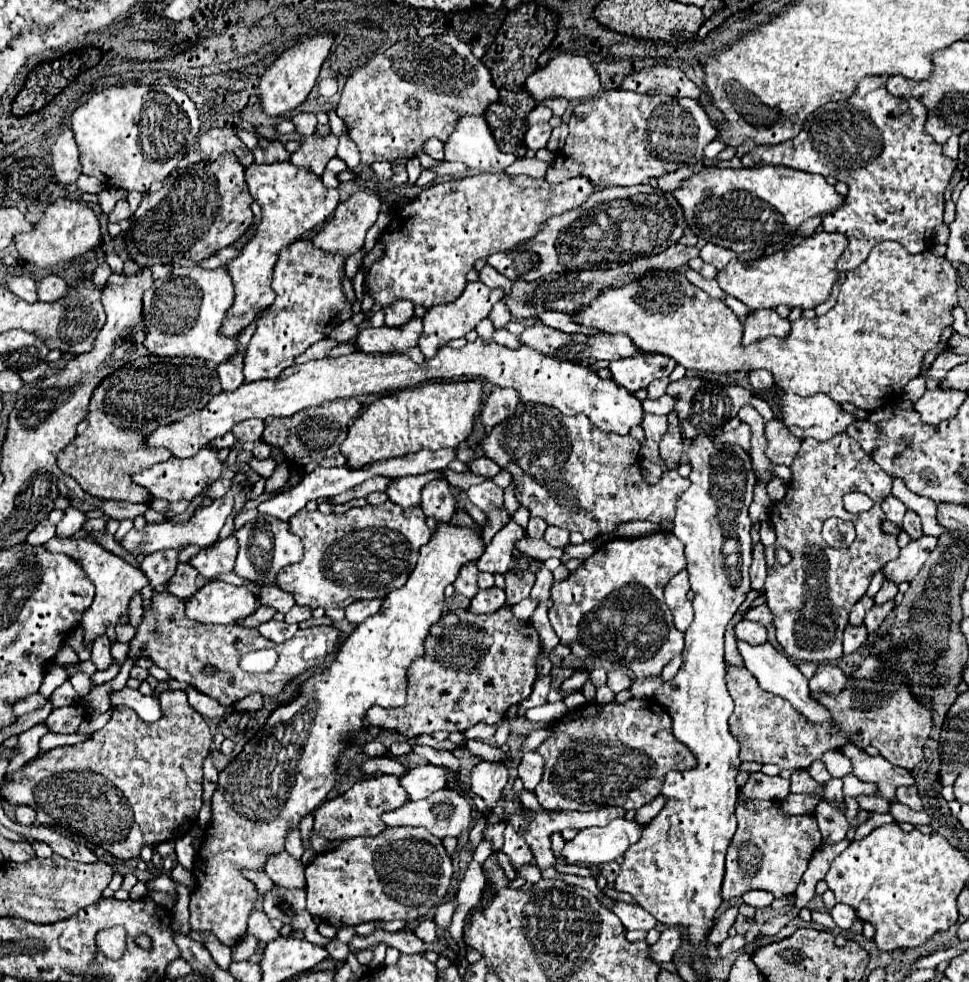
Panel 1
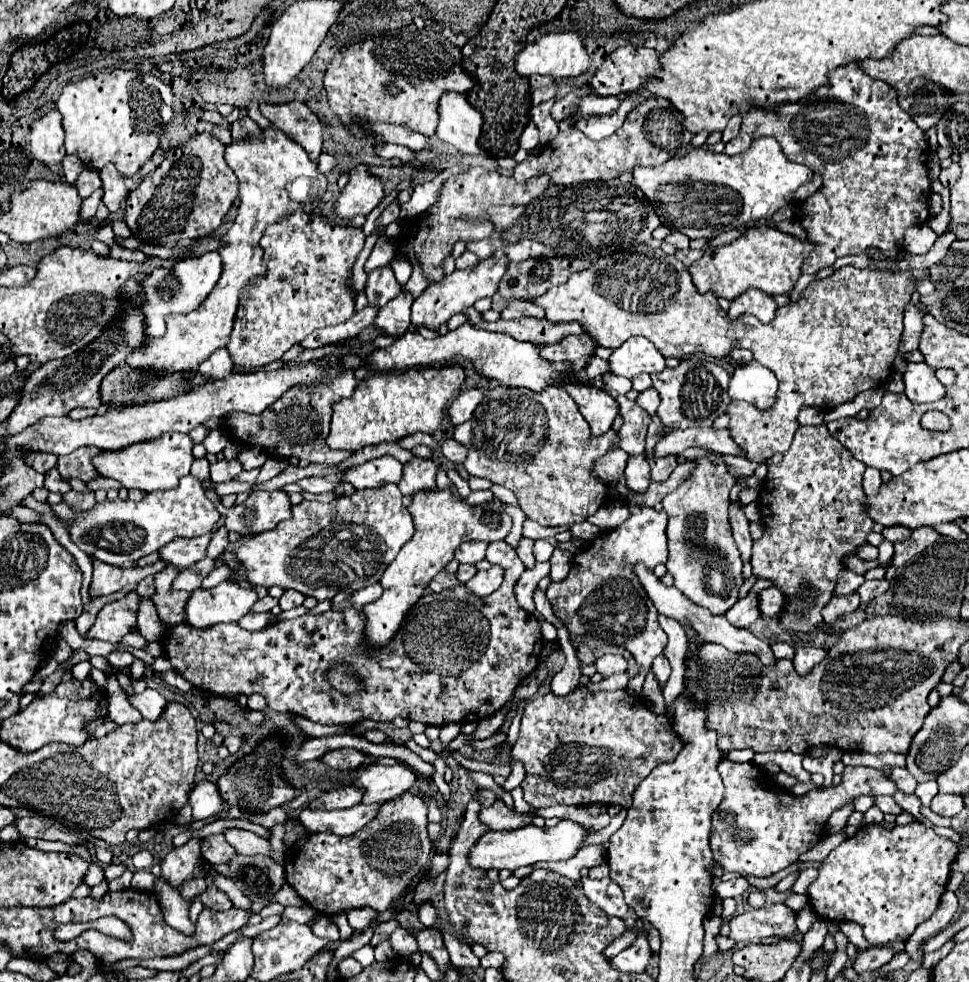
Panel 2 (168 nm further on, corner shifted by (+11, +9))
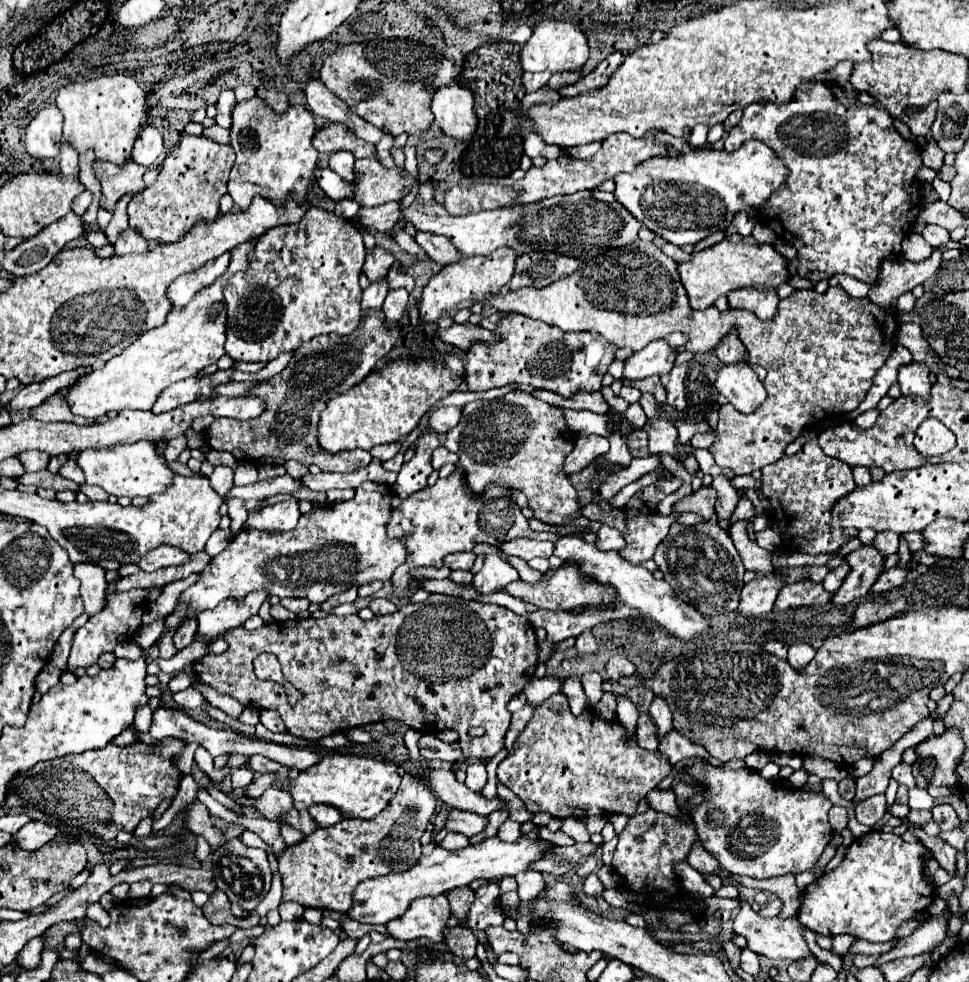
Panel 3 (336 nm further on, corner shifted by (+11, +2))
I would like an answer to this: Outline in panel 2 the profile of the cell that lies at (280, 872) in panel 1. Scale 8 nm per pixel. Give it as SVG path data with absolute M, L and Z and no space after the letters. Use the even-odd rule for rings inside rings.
M230 828L224 832L224 838L240 854L266 854L266 856L270 856L270 842L254 832Z

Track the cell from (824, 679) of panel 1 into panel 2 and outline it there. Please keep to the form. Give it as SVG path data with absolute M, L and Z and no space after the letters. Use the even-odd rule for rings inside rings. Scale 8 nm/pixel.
M798 646L796 654L792 658L792 664L798 674L806 674L812 670L814 664L818 664L826 656L826 650L816 646Z

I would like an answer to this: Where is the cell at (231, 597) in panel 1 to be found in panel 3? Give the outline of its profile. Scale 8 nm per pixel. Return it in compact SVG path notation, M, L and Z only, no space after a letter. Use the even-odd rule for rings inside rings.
M254 591L242 601L222 601L222 605L198 613L198 635L216 639L224 631L240 627L248 617L258 613L266 597L268 595L264 591Z

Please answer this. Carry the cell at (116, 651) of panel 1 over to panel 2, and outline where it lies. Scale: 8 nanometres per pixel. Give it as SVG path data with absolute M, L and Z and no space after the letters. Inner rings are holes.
M128 633L120 640L120 643L124 643L126 646L136 649L144 649L147 644L145 638L140 633Z

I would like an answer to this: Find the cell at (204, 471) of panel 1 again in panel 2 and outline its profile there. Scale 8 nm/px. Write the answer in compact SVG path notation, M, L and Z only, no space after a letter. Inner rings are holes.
M162 434L162 438L138 442L122 450L102 452L94 456L92 462L100 476L114 478L124 488L138 488L142 492L154 492L154 490L166 490L170 486L178 486L178 478L190 472L190 466L194 462L192 446L194 444L188 434Z

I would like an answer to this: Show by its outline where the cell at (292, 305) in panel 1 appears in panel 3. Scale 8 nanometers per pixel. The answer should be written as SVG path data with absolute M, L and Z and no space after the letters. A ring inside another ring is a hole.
M310 207L298 223L278 225L258 237L256 247L250 253L250 269L230 277L224 289L224 299L228 303L226 355L232 361L268 363L280 353L298 349L312 337L326 333L350 335L360 325L362 287L358 277L364 265L364 255L364 239L358 225L318 207Z

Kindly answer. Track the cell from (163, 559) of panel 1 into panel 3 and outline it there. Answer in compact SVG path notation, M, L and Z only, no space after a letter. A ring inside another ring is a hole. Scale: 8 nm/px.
M78 563L74 565L74 575L82 583L82 599L84 599L84 609L92 617L94 613L100 613L106 607L106 571L98 565L90 563Z

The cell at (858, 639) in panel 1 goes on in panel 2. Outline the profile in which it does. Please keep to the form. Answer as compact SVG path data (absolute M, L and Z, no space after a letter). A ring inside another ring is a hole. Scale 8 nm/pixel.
M852 592L852 594L848 594L848 596L838 596L838 594L834 594L834 596L830 598L830 602L822 608L822 618L824 618L826 622L834 622L836 618L840 618L840 616L844 616L844 614L854 612L858 606L860 606L860 596L858 596L858 592Z

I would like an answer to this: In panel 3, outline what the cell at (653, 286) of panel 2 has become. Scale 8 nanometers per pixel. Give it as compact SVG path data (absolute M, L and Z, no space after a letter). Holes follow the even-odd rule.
M634 241L622 249L612 249L604 255L584 261L576 273L570 277L558 279L544 289L524 287L518 291L504 291L490 297L490 303L502 313L522 313L532 319L540 319L548 325L556 325L562 331L596 331L604 339L614 345L642 349L650 341L664 339L670 333L684 333L688 337L686 345L678 347L678 353L690 351L710 353L718 347L722 337L730 333L730 329L738 329L738 337L748 351L748 363L762 365L768 375L764 379L764 387L768 391L768 399L754 413L738 413L730 403L720 407L718 419L718 439L710 445L710 453L716 459L716 465L732 469L736 475L752 473L754 469L762 469L764 465L778 461L784 457L784 449L804 431L804 427L812 427L822 421L826 415L844 415L854 411L866 397L872 387L872 379L876 371L884 365L886 357L892 351L892 337L898 329L898 321L892 309L882 309L874 305L868 297L854 299L840 285L828 287L826 293L816 293L814 289L794 291L788 299L780 301L778 313L770 321L758 321L754 313L738 309L720 313L716 307L706 311L694 311L688 303L686 289L678 277L678 263L666 257L654 243Z

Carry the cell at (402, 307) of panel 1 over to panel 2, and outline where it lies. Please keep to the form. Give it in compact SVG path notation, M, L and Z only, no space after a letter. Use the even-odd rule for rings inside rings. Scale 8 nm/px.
M390 264L388 266L382 266L382 268L374 268L368 274L366 296L368 296L368 302L370 304L386 306L386 302L390 302L400 292L402 292L402 286L396 282Z

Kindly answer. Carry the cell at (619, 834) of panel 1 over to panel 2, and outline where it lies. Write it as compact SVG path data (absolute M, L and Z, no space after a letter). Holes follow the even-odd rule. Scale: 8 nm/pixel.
M562 820L554 828L536 828L534 824L526 824L518 830L488 830L468 852L468 864L472 868L480 870L516 870L520 866L532 866L538 862L556 862L556 860L568 860L572 858L578 850L582 840L586 838L588 830L582 828L576 822Z

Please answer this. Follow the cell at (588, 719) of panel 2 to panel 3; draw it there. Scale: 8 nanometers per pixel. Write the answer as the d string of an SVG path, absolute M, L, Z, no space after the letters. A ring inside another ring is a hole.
M564 693L552 695L534 709L532 719L514 743L514 753L498 765L498 779L526 803L528 811L544 811L554 817L580 819L586 819L590 815L610 817L614 813L624 813L628 817L634 815L640 799L646 797L646 793L652 791L670 773L670 761L660 751L642 749L636 741L636 733L628 735L618 719L606 721L590 707L584 707L578 717L572 715L568 697Z

